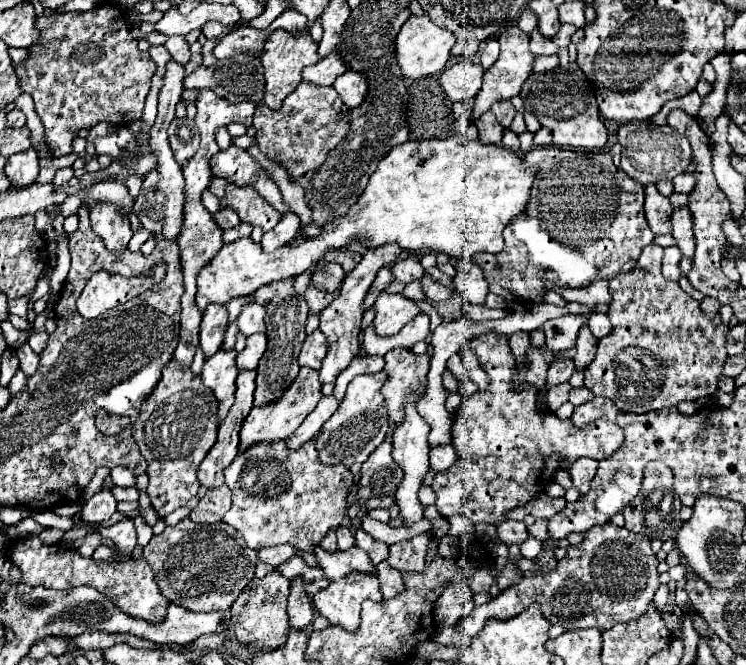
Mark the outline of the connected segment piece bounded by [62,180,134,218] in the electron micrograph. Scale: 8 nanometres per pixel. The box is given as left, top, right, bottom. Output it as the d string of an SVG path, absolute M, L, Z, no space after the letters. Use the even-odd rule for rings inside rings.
M100 180L96 184L92 184L90 188L72 194L70 198L64 200L62 204L62 214L68 218L72 214L78 212L78 206L96 206L98 202L112 202L114 206L118 206L118 210L132 210L134 198L130 196L128 188L124 186L124 182L118 180Z

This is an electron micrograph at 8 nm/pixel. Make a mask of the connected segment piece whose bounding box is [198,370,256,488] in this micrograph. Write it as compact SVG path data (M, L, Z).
M242 370L236 380L236 402L232 404L228 416L218 428L218 438L212 450L206 454L198 468L198 480L206 488L218 488L224 484L222 470L234 460L238 454L238 430L242 428L242 422L246 414L252 410L252 398L254 398L254 378L256 372Z

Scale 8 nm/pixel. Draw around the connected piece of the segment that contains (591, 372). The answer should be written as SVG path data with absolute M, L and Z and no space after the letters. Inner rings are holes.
M650 244L642 250L638 264L632 272L618 274L610 284L612 302L608 304L608 318L614 330L598 340L596 358L586 366L584 386L590 388L596 396L612 398L618 408L630 410L636 414L648 410L660 410L676 406L682 400L698 400L704 396L712 396L718 390L718 378L722 376L722 364L726 360L726 336L730 326L722 320L720 314L716 318L708 318L700 308L700 302L688 296L678 282L668 282L660 274L664 248L658 244Z

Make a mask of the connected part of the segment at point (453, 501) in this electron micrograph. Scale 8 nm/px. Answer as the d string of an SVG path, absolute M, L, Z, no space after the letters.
M490 332L478 338L470 340L470 346L474 354L480 360L480 366L486 370L490 378L490 386L484 392L476 392L470 398L466 398L460 406L460 410L454 416L452 424L452 442L458 450L458 460L454 466L450 466L446 472L436 474L434 478L434 494L436 502L434 506L438 512L446 518L462 514L472 522L488 522L488 524L500 524L504 516L520 506L526 506L546 484L550 478L554 478L558 470L558 460L568 458L570 462L582 456L590 456L594 460L608 458L612 450L616 450L622 442L622 430L616 424L610 422L596 422L586 426L584 430L574 430L574 426L568 420L558 420L554 412L550 410L538 410L538 392L534 386L524 386L522 390L514 390L512 376L516 372L514 354L508 346L508 336Z

